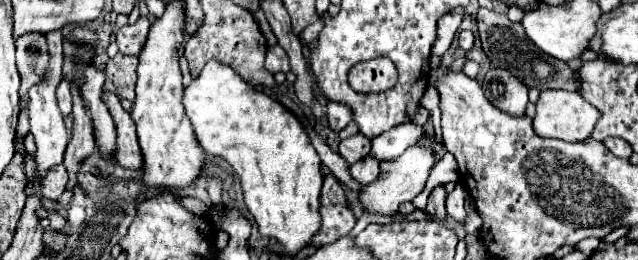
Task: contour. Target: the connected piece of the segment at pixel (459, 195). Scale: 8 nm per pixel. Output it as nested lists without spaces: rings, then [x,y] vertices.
[[[458,181],[456,189],[452,193],[448,193],[448,197],[446,197],[446,211],[448,211],[448,215],[454,217],[460,223],[466,219],[466,209],[464,209],[466,195],[468,195],[468,189],[464,187],[464,183]]]

